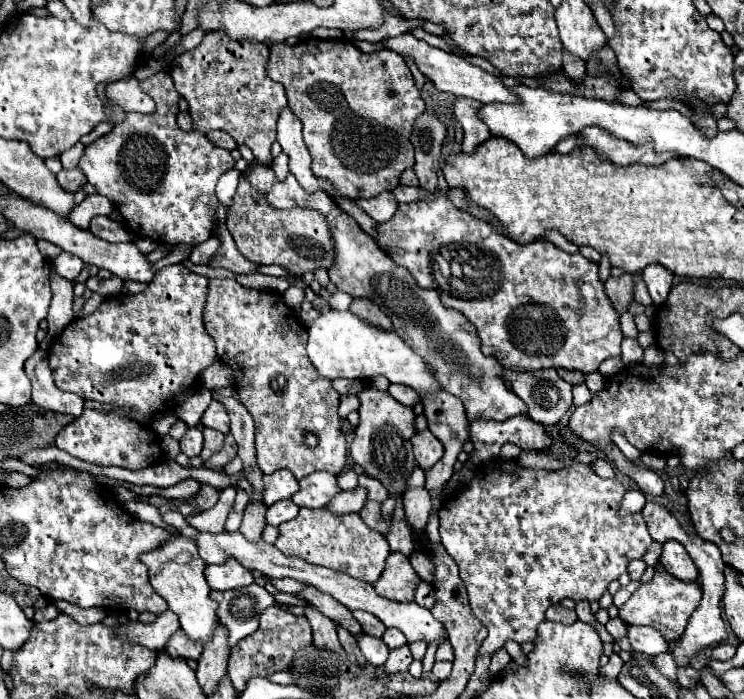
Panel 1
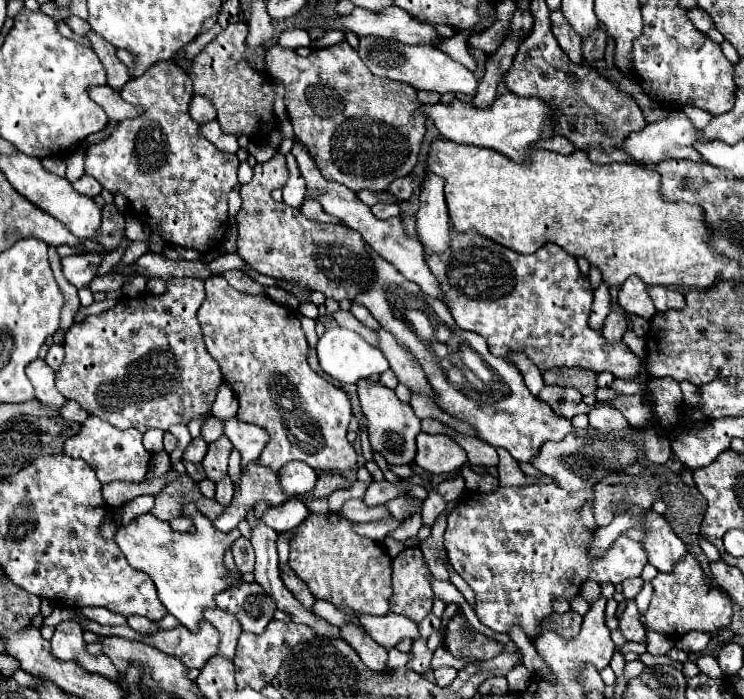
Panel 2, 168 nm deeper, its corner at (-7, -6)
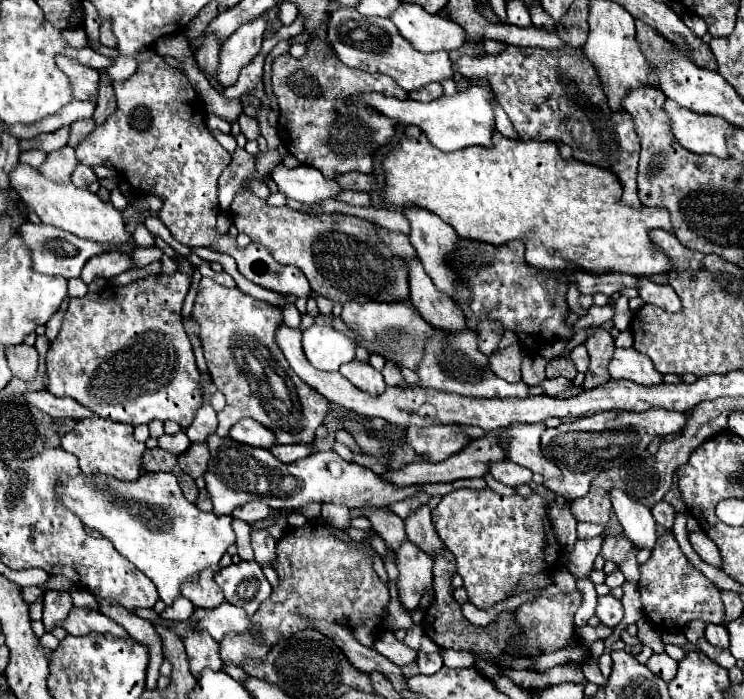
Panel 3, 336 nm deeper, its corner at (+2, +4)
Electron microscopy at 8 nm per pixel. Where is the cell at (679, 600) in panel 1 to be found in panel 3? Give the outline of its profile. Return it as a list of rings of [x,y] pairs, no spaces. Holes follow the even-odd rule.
[[[674,534],[660,536],[652,556],[640,566],[638,590],[642,594],[644,616],[658,628],[684,628],[692,620],[722,624],[724,604],[720,600],[720,590],[690,564]]]

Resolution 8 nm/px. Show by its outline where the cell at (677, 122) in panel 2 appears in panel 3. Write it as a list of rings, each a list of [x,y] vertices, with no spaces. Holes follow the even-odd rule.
[[[666,100],[666,112],[670,116],[670,130],[680,146],[694,154],[714,154],[718,158],[728,158],[724,144],[728,122],[724,118],[696,114],[672,100]]]

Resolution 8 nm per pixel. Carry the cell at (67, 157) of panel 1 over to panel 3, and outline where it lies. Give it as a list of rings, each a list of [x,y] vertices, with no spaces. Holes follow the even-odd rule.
[[[64,146],[56,152],[48,154],[48,160],[44,162],[44,166],[40,168],[48,178],[56,180],[56,182],[70,182],[70,176],[76,168],[78,160],[74,156],[74,148],[72,146]]]

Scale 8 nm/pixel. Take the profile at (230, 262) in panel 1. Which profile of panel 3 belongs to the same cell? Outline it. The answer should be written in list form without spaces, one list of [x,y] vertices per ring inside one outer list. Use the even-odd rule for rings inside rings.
[[[106,252],[100,256],[94,256],[92,260],[88,260],[88,264],[82,268],[82,280],[86,284],[90,284],[94,278],[114,278],[126,270],[134,268],[134,260],[130,254],[122,254],[122,252]]]

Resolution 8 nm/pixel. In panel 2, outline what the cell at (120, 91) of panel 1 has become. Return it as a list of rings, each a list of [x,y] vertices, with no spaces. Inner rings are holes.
[[[93,86],[93,88],[89,88],[89,96],[93,98],[93,102],[97,102],[105,110],[109,120],[115,120],[115,122],[121,122],[127,118],[137,118],[143,112],[139,106],[127,104],[121,98],[121,94],[109,86]]]

